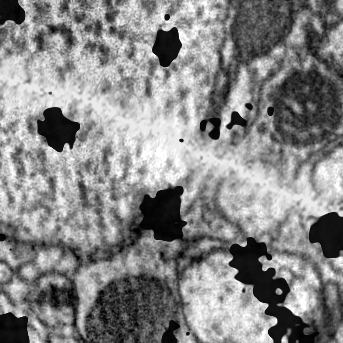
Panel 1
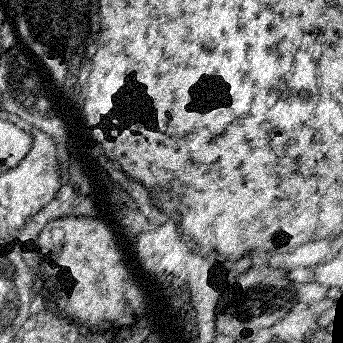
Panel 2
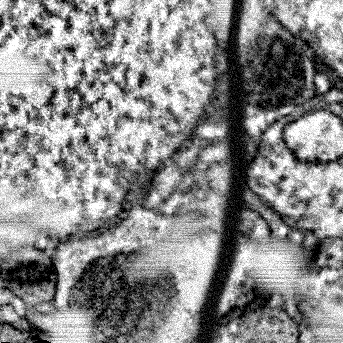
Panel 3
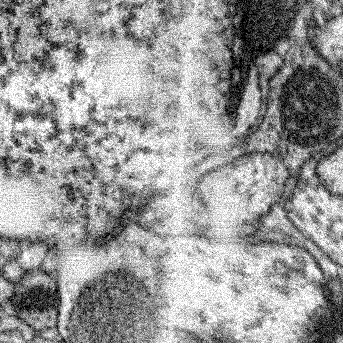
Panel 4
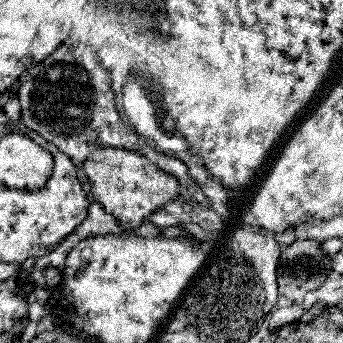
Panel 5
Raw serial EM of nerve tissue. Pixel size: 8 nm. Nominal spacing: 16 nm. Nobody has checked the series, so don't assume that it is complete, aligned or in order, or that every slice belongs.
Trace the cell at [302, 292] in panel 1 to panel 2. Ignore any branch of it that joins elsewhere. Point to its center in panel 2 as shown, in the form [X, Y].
[110, 273]

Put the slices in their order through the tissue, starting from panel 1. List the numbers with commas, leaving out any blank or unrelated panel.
1, 4, 3, 5, 2

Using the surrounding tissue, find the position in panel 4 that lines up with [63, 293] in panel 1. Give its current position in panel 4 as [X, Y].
[48, 295]

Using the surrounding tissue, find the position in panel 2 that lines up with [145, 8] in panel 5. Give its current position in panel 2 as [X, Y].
[77, 2]

